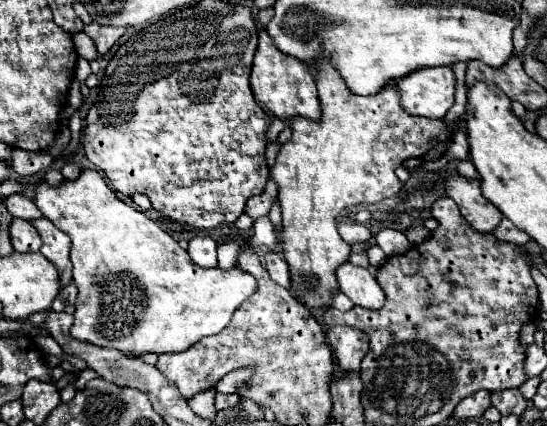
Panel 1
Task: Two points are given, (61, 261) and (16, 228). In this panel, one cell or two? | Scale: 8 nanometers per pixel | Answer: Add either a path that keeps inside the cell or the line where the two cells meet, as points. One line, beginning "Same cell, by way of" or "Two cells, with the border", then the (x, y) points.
Two cells, with the border (32, 222), (32, 225), (36, 227), (38, 233), (40, 234), (40, 237), (42, 238), (42, 248), (40, 249), (40, 252)

